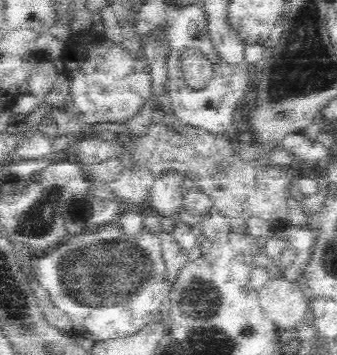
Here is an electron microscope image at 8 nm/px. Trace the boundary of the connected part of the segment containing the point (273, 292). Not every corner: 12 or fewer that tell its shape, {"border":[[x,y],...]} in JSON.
{"border":[[283,277],[257,288],[261,313],[280,332],[310,318],[300,285]]}

